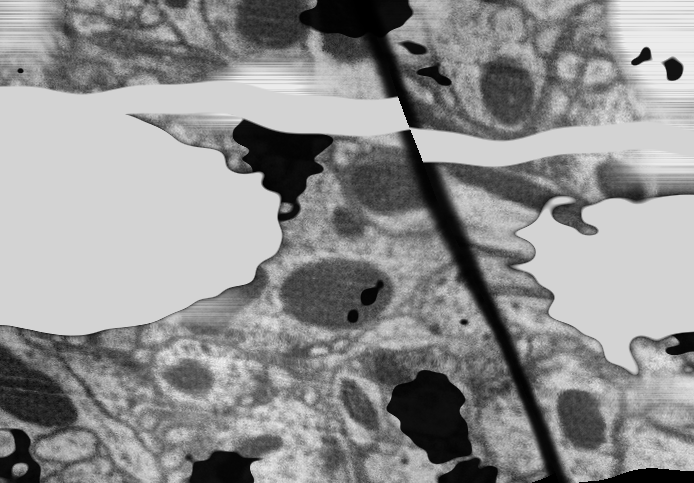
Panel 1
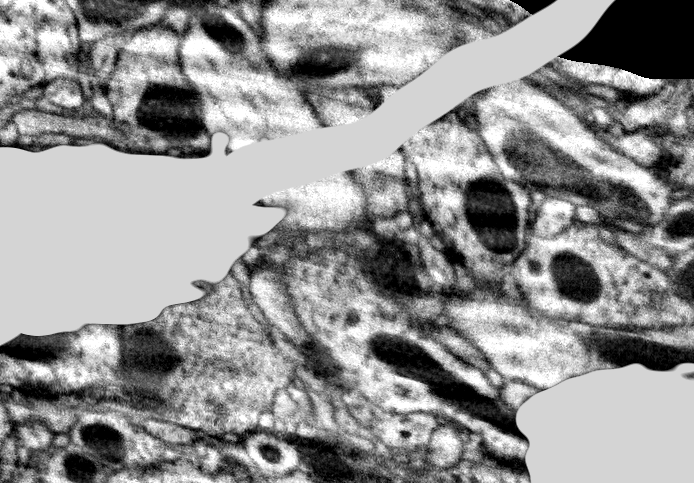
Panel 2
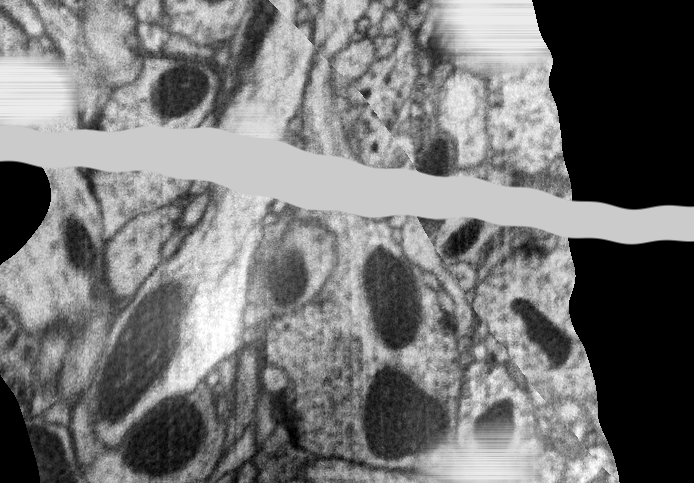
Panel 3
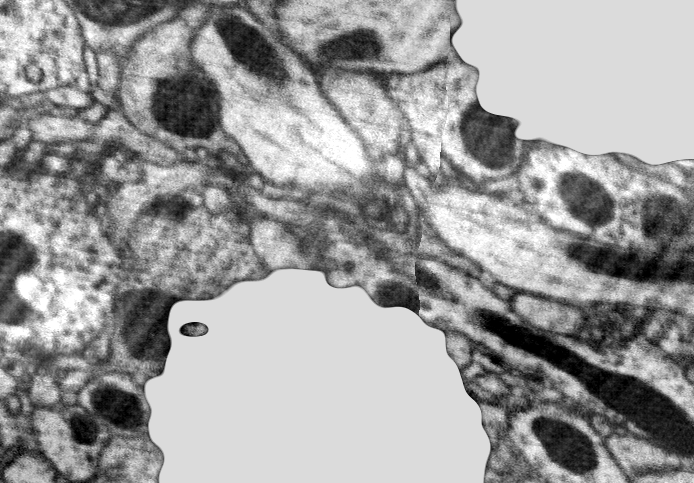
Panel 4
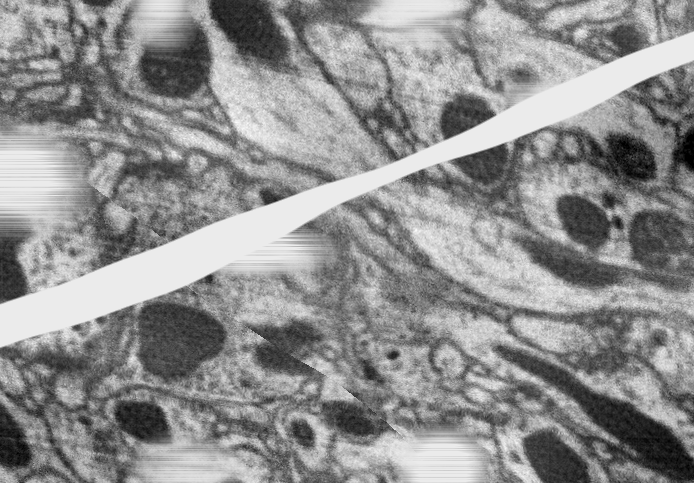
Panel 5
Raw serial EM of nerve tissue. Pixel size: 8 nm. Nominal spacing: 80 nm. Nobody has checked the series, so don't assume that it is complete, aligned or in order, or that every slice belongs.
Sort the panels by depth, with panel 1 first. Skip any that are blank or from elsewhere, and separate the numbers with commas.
1, 3, 5, 4, 2

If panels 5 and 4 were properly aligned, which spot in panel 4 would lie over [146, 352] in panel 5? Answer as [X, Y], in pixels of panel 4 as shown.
[126, 338]

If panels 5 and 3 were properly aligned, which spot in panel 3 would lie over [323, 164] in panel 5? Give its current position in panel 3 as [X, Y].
[239, 260]

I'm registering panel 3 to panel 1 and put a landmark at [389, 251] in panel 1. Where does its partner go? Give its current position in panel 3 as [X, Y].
[345, 259]

